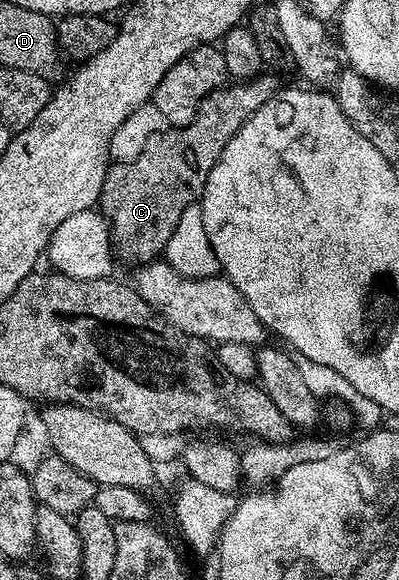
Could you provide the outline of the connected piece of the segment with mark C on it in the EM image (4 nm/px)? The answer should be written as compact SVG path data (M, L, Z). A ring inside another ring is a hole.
M262 72L253 80L219 87L202 99L198 114L190 125L183 128L166 127L152 134L137 159L118 165L116 171L115 168L108 171L99 206L103 216L111 223L116 253L120 253L132 268L154 263L164 253L171 236L186 217L189 204L194 203L207 173L210 172L210 164L219 160L225 146L239 135L241 126L250 120L252 114L278 97L276 94L282 86L283 82L277 75Z

